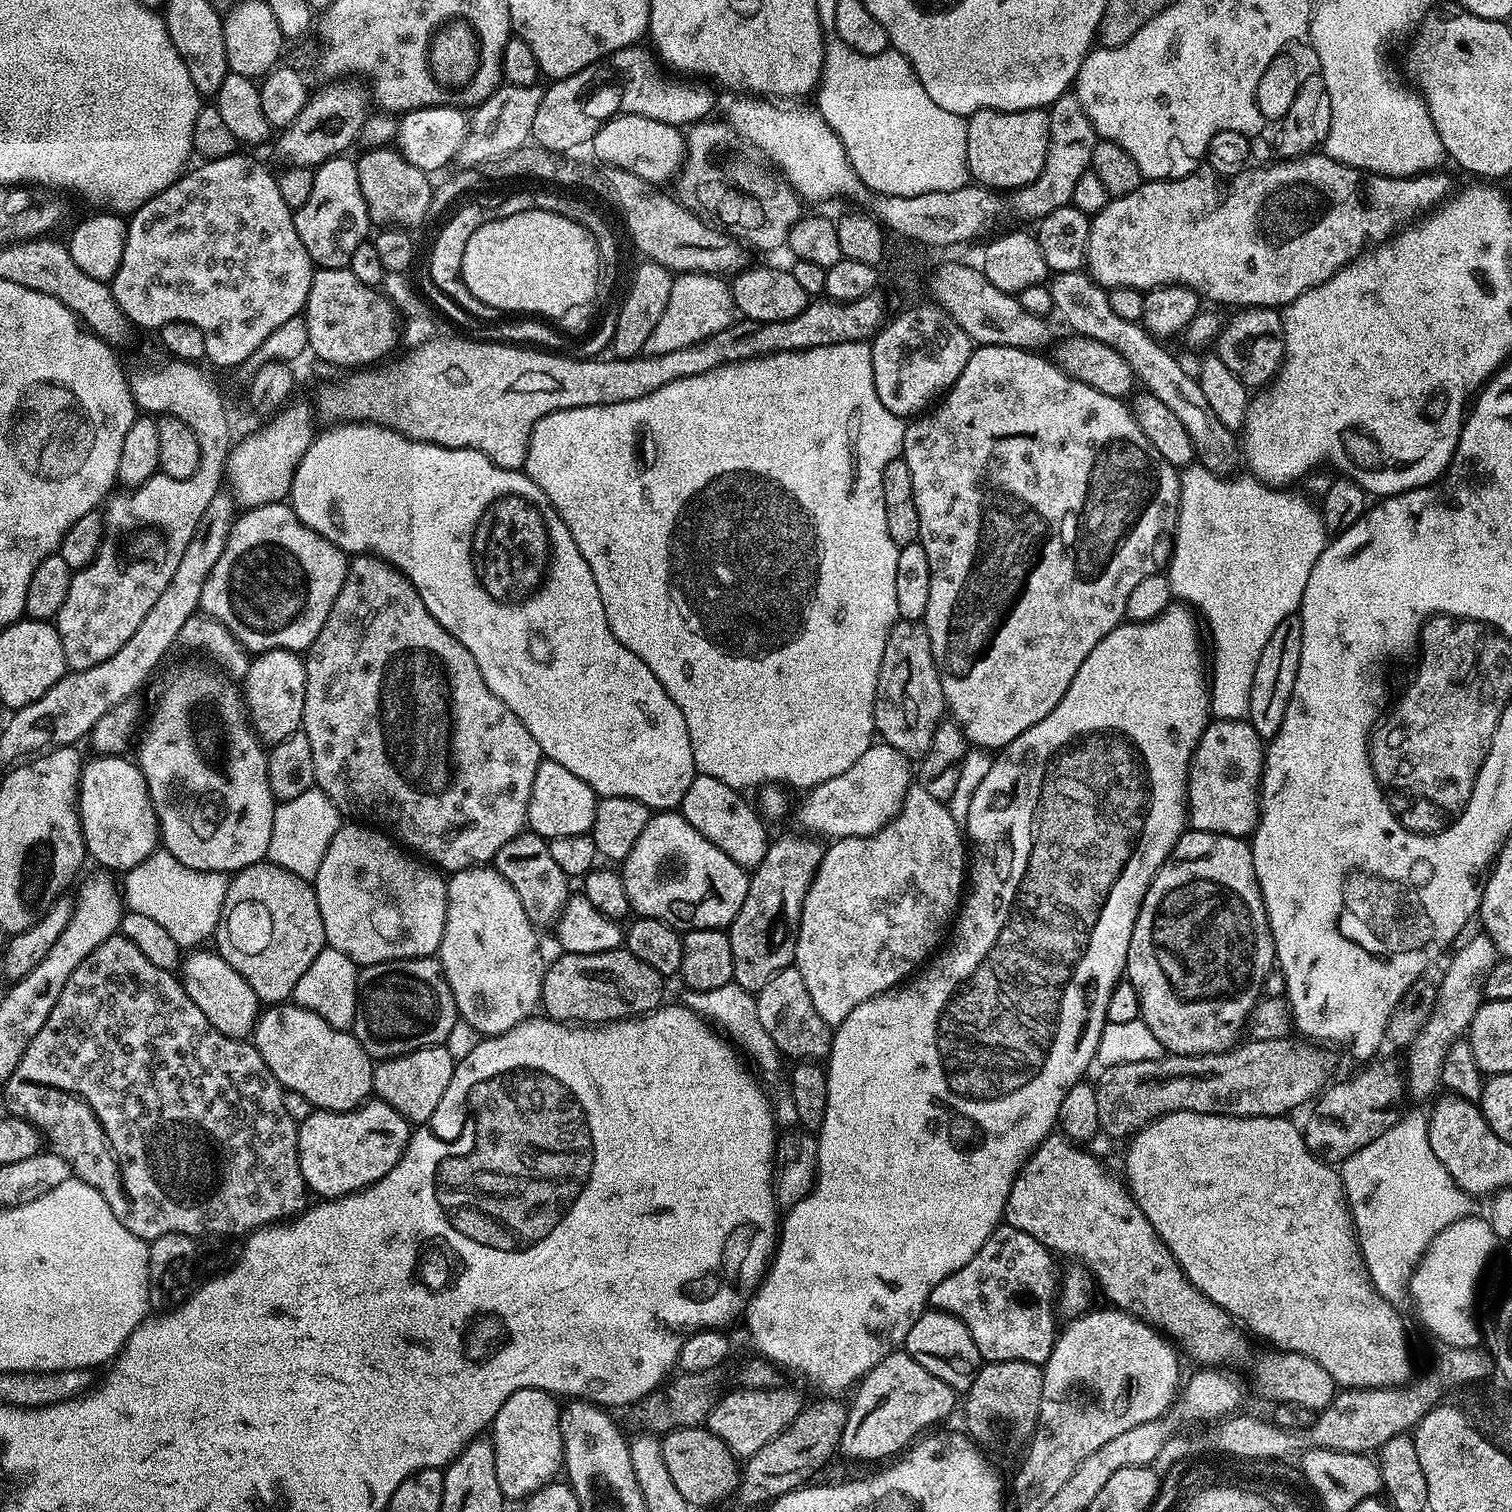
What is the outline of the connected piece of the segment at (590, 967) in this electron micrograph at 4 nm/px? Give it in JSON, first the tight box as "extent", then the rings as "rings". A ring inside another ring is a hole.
{"extent":[539,946,665,1026],"rings":[[[621,946],[614,950],[606,950],[598,954],[574,954],[564,952],[556,961],[549,963],[544,970],[544,981],[541,986],[539,1003],[543,1015],[549,1020],[575,1022],[580,1026],[608,1024],[611,1020],[626,1020],[629,1016],[644,1016],[665,1003],[665,977],[654,970],[654,966],[646,966],[642,958],[634,958],[627,948]]]}

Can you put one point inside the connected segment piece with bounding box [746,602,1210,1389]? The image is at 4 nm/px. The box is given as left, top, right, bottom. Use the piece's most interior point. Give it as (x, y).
(939, 1089)

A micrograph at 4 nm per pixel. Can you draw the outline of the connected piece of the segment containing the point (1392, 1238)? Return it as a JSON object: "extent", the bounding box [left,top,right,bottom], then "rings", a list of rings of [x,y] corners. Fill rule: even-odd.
{"extent":[1338,1111,1473,1303],"rings":[[[1423,1111],[1397,1115],[1385,1132],[1350,1154],[1338,1171],[1366,1270],[1370,1270],[1378,1294],[1392,1303],[1401,1303],[1412,1269],[1420,1263],[1428,1245],[1446,1226],[1473,1215],[1473,1197],[1458,1187],[1430,1150],[1428,1118]]]}

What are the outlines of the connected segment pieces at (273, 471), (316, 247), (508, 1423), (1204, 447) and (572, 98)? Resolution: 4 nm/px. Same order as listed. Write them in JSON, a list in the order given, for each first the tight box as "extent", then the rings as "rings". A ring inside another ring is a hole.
[{"extent":[226,403,314,509],"rings":[[[289,403],[264,424],[257,432],[235,441],[228,455],[226,488],[241,509],[279,504],[289,499],[294,474],[314,439],[312,414],[302,404]],[[273,419],[273,420],[272,420]],[[241,504],[241,505],[240,505]]]},{"extent":[295,154,370,268],"rings":[[[341,154],[330,158],[314,171],[314,187],[306,206],[295,209],[298,238],[306,246],[316,268],[347,268],[350,254],[369,239],[370,221],[362,190],[358,186],[356,160]]]},{"extent":[490,1388,564,1501],"rings":[[[527,1388],[510,1394],[506,1406],[502,1406],[493,1418],[490,1439],[494,1450],[494,1470],[498,1470],[498,1486],[502,1486],[502,1494],[509,1501],[523,1501],[557,1479],[556,1471],[561,1471],[564,1462],[561,1411],[561,1405],[552,1393]]]},{"extent":[1049,271,1240,477],"rings":[[[1083,271],[1057,273],[1049,283],[1054,310],[1064,318],[1075,335],[1094,338],[1117,350],[1132,370],[1133,377],[1167,407],[1185,427],[1195,448],[1197,463],[1216,476],[1229,477],[1240,463],[1240,444],[1237,435],[1213,416],[1203,397],[1199,381],[1183,373],[1174,352],[1166,350],[1159,339],[1149,335],[1138,322],[1118,318],[1110,306],[1108,292]]]},{"extent":[531,46,716,153],"rings":[[[644,46],[623,48],[601,64],[591,64],[589,68],[583,68],[578,74],[549,83],[544,88],[542,102],[538,102],[538,114],[534,114],[531,139],[551,151],[571,153],[576,150],[572,148],[578,147],[579,144],[587,145],[592,135],[599,130],[601,123],[612,119],[617,113],[654,118],[654,122],[666,122],[677,126],[691,126],[707,121],[711,117],[708,115],[711,114],[712,107],[716,104],[716,96],[712,93],[713,85],[708,82],[691,84],[688,81],[691,79],[678,78],[682,80],[675,80],[674,77],[667,76],[660,69],[661,61],[651,51],[649,52],[644,49]]]}]

